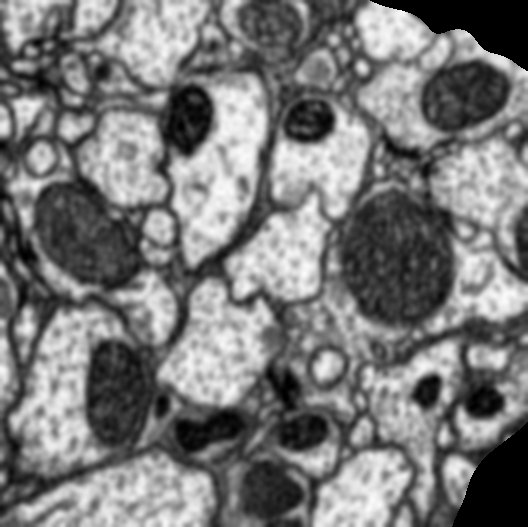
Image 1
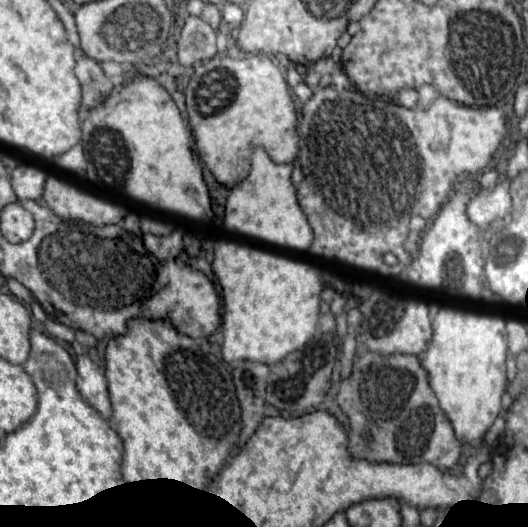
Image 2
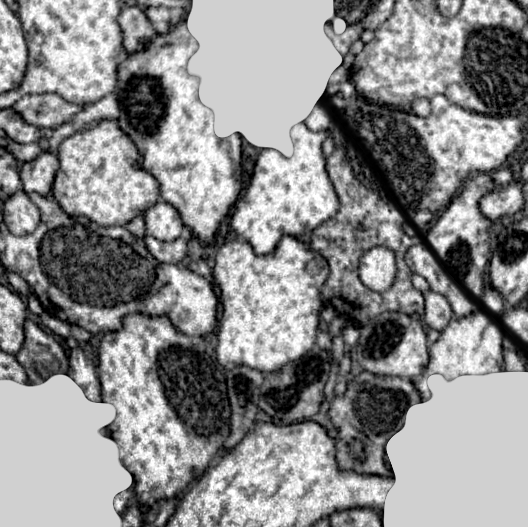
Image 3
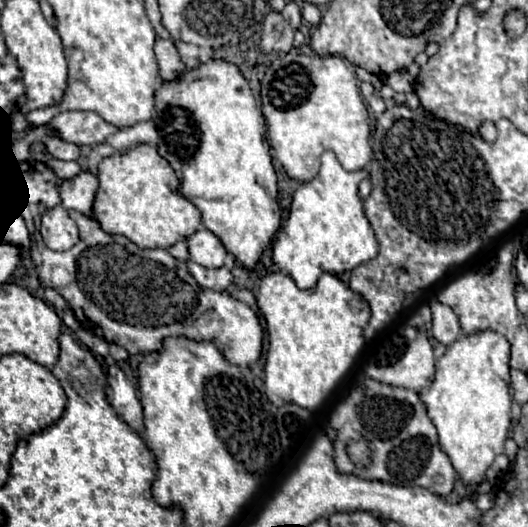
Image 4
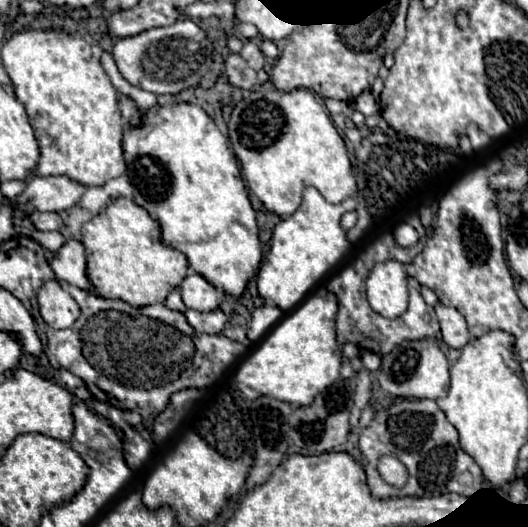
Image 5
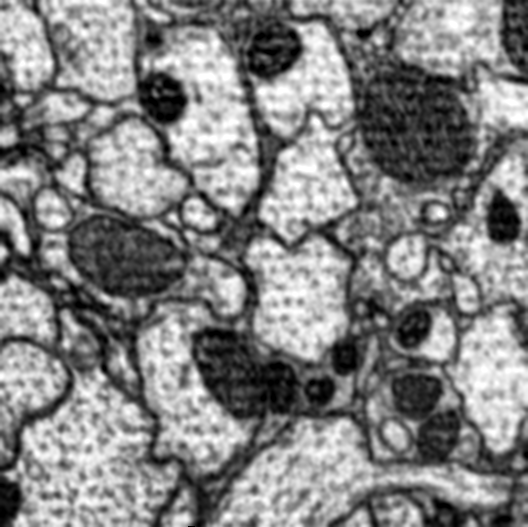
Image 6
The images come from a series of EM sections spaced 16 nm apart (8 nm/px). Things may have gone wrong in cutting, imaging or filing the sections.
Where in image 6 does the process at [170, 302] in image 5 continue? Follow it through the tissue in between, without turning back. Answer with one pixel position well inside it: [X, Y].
[173, 217]

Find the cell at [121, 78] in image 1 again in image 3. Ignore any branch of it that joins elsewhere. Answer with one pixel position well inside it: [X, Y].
[49, 111]

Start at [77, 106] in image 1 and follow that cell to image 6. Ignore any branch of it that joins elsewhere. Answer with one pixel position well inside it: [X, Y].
[58, 152]

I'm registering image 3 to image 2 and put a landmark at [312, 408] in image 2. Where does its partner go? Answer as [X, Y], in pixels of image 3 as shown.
[304, 417]

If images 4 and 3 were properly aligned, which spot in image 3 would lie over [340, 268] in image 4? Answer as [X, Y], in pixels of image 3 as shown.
[301, 230]

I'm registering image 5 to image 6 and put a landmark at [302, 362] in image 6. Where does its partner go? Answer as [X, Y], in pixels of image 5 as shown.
[292, 404]

